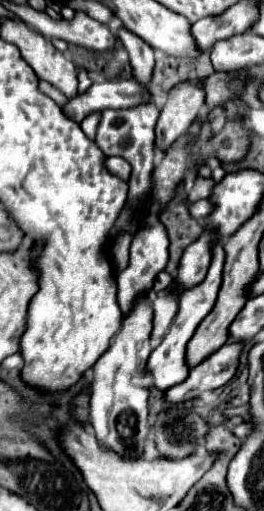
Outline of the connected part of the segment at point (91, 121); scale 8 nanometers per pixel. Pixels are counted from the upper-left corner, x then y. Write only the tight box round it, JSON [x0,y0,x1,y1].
[80,112,101,139]

